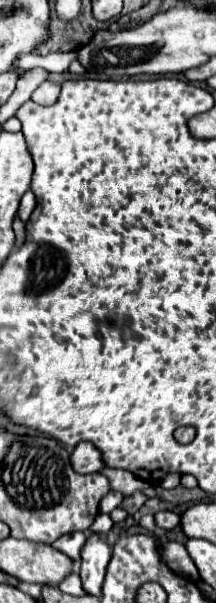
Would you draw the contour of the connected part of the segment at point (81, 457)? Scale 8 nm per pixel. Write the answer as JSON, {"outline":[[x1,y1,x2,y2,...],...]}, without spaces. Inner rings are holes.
{"outline":[[89,442,77,444,69,454,69,462,77,474,91,474,91,472,99,472,103,468,99,450]]}

